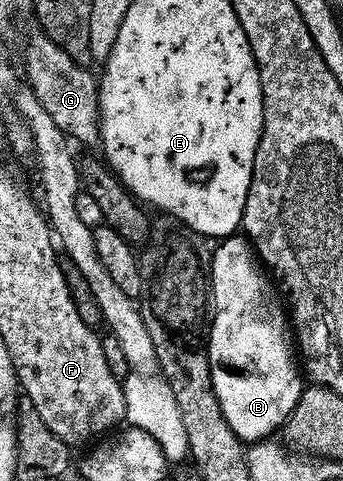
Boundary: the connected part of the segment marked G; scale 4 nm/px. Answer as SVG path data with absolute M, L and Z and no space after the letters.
M37 32L25 50L23 74L25 78L29 77L28 89L33 91L47 116L51 116L51 120L55 120L59 129L74 143L82 142L85 146L96 147L101 141L99 82L95 74L93 78L91 71L92 69L75 64L75 60L71 60L63 48L59 48L41 32Z

